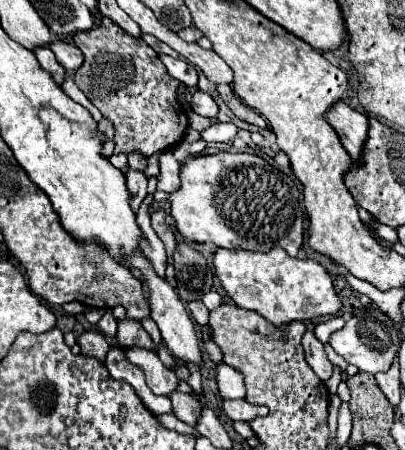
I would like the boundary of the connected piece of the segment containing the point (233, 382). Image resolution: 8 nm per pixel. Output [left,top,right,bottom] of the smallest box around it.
[216,364,244,398]

